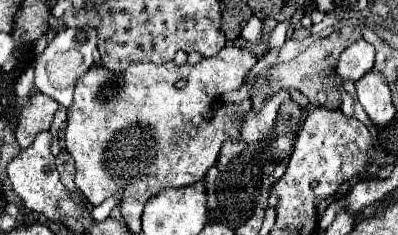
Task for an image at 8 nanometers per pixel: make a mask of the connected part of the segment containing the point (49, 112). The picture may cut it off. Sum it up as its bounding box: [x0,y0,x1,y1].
[16,93,60,147]

